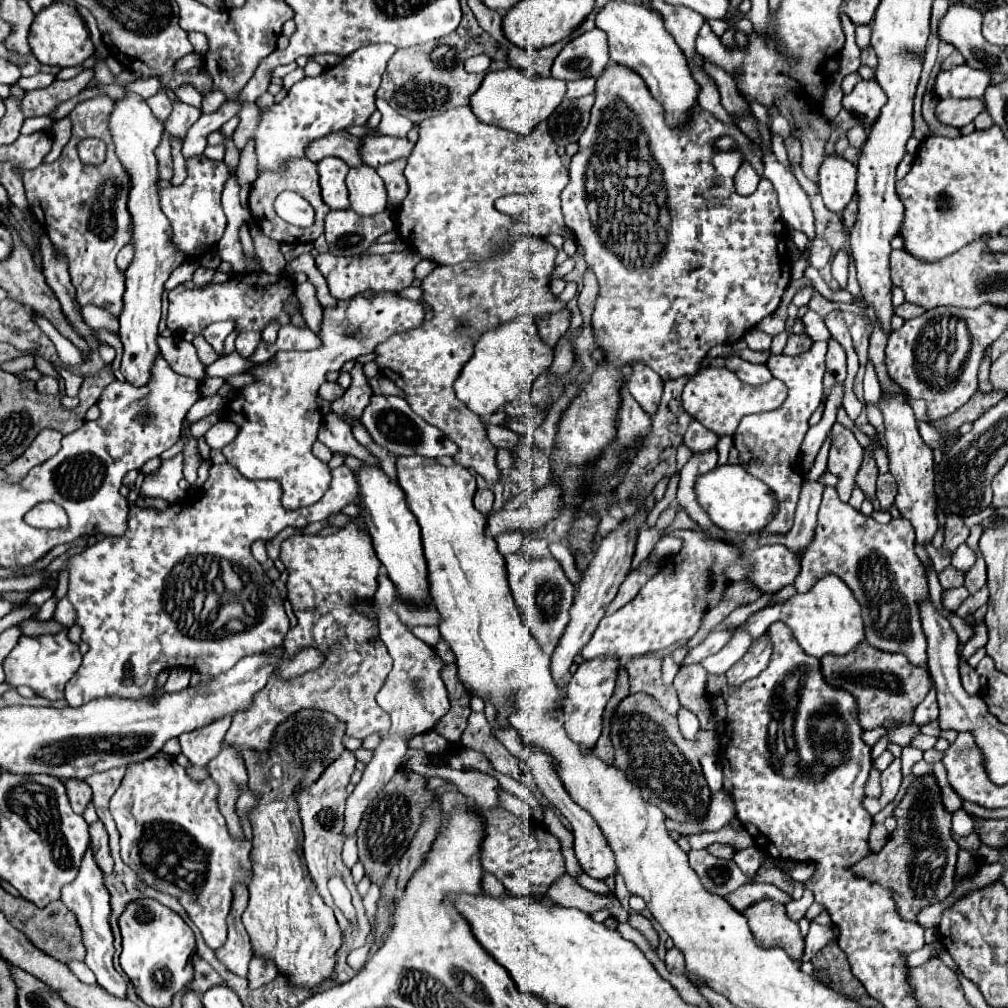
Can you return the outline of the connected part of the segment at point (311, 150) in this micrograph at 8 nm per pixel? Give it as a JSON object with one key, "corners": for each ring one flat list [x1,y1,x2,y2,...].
{"corners":[[338,131,338,133,330,133,322,139,316,139,306,149,306,155,314,163,332,155,332,157,338,157,338,159,346,161,350,167,360,167,362,165,360,147,362,147,362,137,354,137,346,131]]}

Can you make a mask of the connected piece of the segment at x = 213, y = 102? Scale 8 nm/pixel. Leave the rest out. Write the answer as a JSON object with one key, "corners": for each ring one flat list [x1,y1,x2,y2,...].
{"corners":[[220,91,208,93,208,95,202,99,202,113,214,113,222,101,226,101,226,97,224,97]]}

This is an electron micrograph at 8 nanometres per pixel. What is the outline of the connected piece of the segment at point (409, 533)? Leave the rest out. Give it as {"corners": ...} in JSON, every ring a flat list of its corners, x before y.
{"corners":[[366,461,354,475,358,475,356,505,360,507,360,517,366,521,368,533,372,535,374,541,376,555,386,567,388,577,398,587,398,595,410,603,422,603,424,599,430,599,428,583,426,583,426,559,420,541,420,527,406,505,404,491,380,467,374,467]]}

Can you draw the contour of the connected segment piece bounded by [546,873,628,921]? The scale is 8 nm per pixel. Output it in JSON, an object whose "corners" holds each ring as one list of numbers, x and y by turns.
{"corners":[[564,873,564,879,558,879,558,883,546,893,546,897,552,899,556,905,576,907,584,913,596,913,600,909,608,909,616,921,626,921,628,917,616,895,600,895,588,891,568,873]]}

